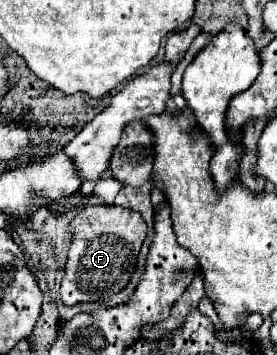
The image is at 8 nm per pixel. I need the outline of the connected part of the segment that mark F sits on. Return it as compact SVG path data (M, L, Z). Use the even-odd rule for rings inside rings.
M88 206L74 216L70 228L74 236L64 264L64 278L60 286L62 302L66 306L100 302L122 292L136 270L138 254L146 238L146 222L142 216L122 206Z

